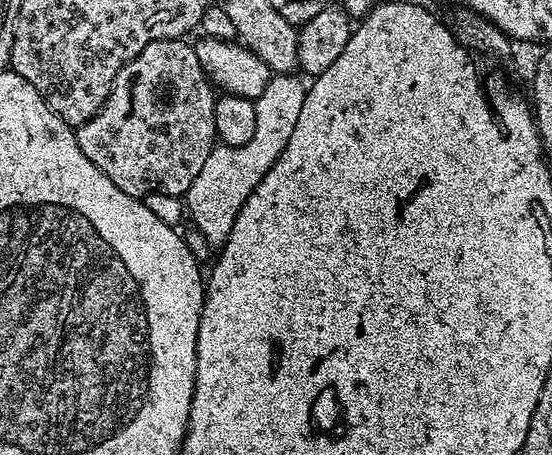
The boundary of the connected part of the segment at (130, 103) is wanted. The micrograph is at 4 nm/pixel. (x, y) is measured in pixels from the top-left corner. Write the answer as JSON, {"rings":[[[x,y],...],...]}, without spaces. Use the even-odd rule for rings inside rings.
{"rings":[[[155,39],[150,45],[146,45],[146,49],[142,49],[142,53],[138,53],[138,57],[134,57],[117,73],[114,77],[114,85],[100,111],[90,121],[75,128],[76,140],[82,153],[86,153],[86,157],[90,161],[94,161],[94,165],[99,171],[106,173],[106,177],[110,177],[110,181],[114,181],[114,185],[118,185],[118,189],[122,189],[122,193],[133,195],[135,199],[139,200],[143,200],[144,196],[150,193],[166,193],[167,195],[184,197],[187,196],[190,185],[194,185],[194,177],[198,177],[202,165],[206,165],[212,159],[212,148],[218,143],[216,120],[214,119],[217,98],[217,92],[208,76],[205,75],[202,65],[198,65],[196,49],[191,42],[188,43],[184,39]]]}

